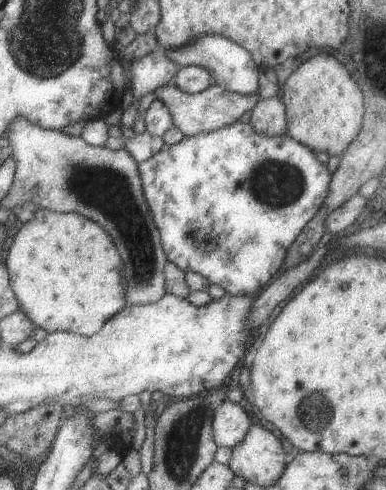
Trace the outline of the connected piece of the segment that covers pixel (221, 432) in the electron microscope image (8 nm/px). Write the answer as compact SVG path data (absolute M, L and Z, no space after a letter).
M226 399L215 415L215 438L219 446L234 448L242 439L246 439L250 427L254 423L254 418L244 403L232 403Z

